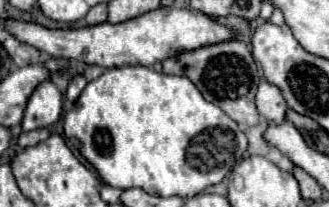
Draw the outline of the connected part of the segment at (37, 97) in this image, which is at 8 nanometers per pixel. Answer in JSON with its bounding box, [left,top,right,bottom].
[21,80,63,132]

